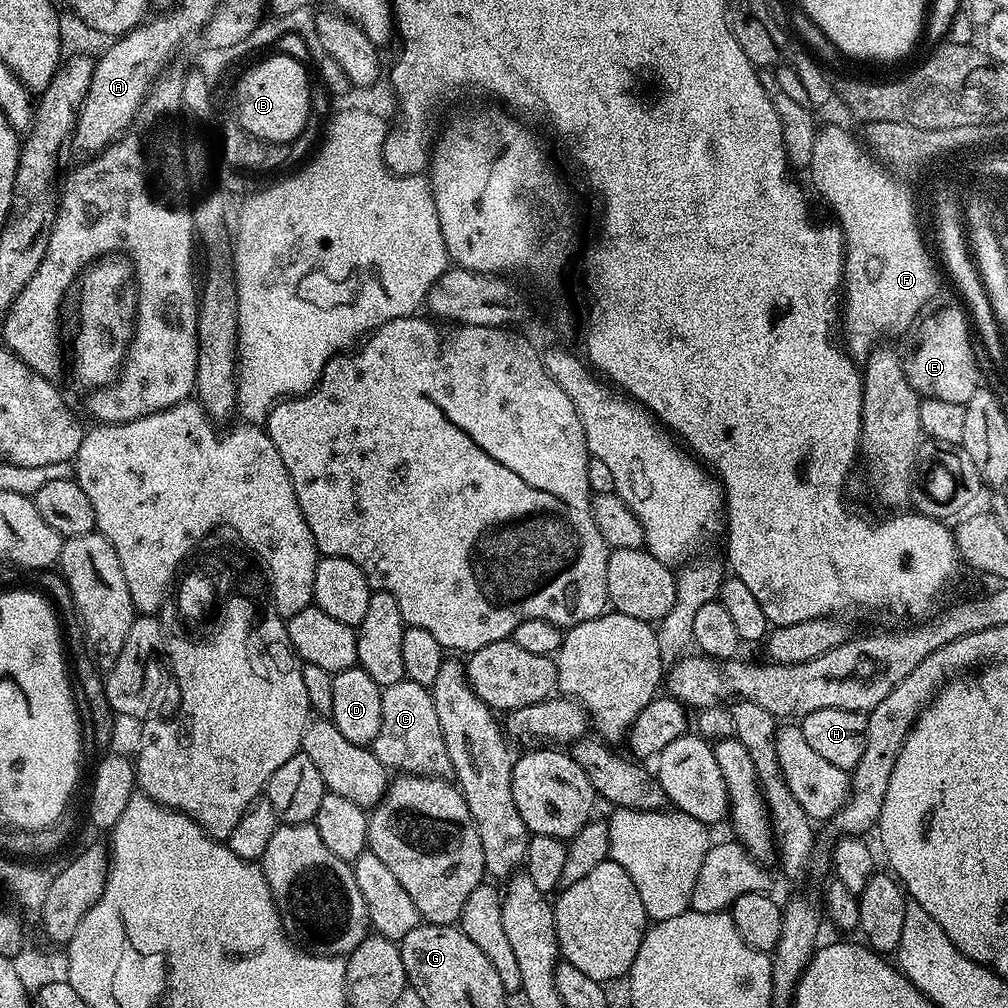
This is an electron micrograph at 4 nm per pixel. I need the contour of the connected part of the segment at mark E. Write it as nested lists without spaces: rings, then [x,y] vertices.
[[[957,307],[940,308],[937,312],[929,311],[915,325],[911,333],[913,334],[912,349],[906,354],[903,353],[902,363],[910,386],[915,392],[920,393],[921,397],[965,405],[981,387],[982,368],[976,365],[976,352],[972,349],[974,340],[970,335],[969,317],[963,307]]]

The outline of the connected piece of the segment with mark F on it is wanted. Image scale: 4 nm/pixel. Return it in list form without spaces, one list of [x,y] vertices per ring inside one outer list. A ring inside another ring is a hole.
[[[828,124],[825,128],[823,125],[814,138],[812,164],[816,168],[816,188],[824,195],[825,202],[836,211],[838,227],[844,232],[843,343],[853,357],[864,358],[881,341],[879,339],[884,332],[880,328],[911,329],[917,323],[918,317],[929,307],[928,299],[936,292],[936,272],[924,249],[924,240],[916,229],[916,216],[912,213],[913,197],[897,193],[879,172],[863,165],[859,152],[848,140],[847,130],[847,127],[836,124]]]

